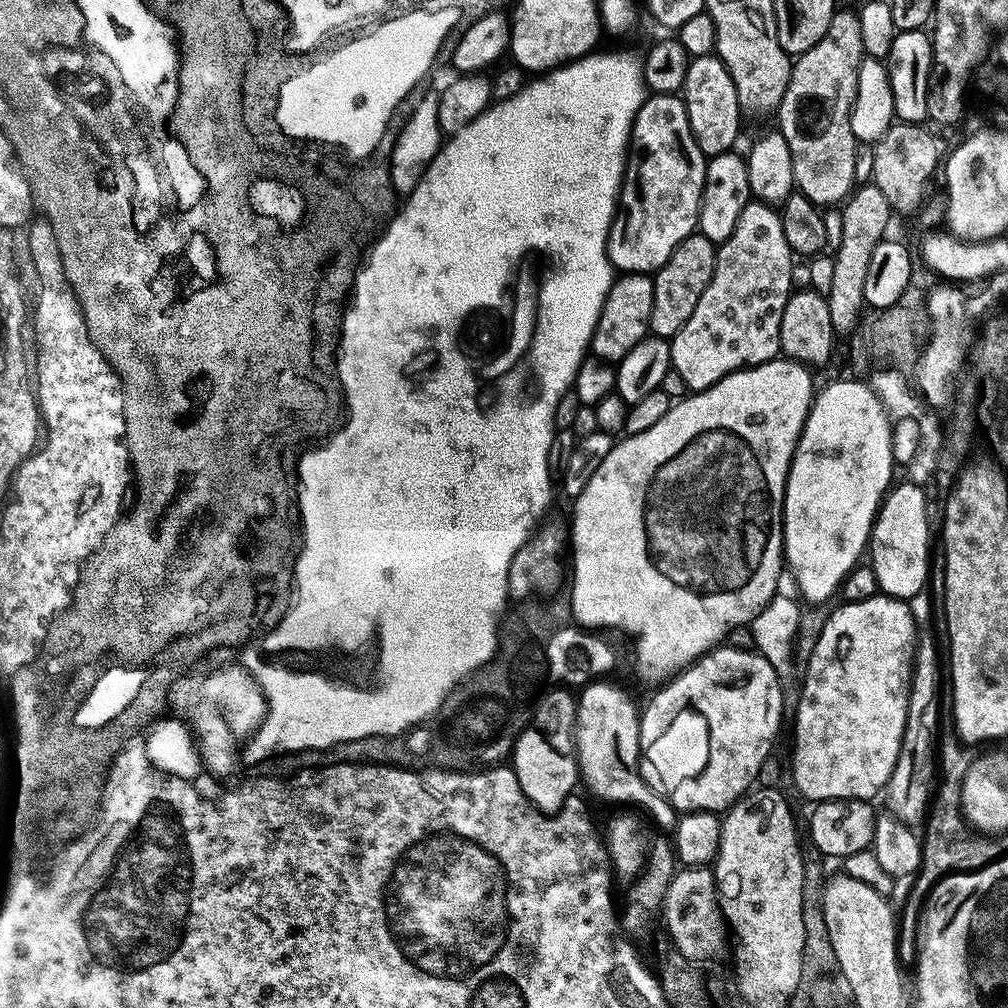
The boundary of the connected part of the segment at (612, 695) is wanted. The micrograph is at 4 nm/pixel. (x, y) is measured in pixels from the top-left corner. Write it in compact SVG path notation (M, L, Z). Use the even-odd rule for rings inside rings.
M592 682L583 689L580 705L576 708L576 724L574 720L574 751L582 784L585 784L600 800L640 800L649 795L650 789L645 777L638 771L638 761L642 756L642 741L640 738L640 721L638 708L632 705L632 700L620 688L612 684Z

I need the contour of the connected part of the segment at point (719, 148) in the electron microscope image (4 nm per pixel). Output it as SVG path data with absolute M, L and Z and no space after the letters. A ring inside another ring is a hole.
M709 54L689 59L682 99L687 107L691 132L705 157L711 158L718 153L727 152L735 145L733 143L742 119L738 90L734 90L734 82L719 56Z

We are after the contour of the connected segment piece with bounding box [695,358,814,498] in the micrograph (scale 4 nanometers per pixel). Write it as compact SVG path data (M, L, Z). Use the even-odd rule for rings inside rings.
M777 358L765 364L753 364L723 376L717 384L711 384L704 391L695 393L698 402L707 404L711 409L706 414L707 424L714 423L718 417L728 423L728 428L736 428L760 456L764 472L770 474L772 496L784 494L784 483L788 479L788 468L796 453L796 444L808 420L808 410L814 399L812 378L803 367L793 361Z

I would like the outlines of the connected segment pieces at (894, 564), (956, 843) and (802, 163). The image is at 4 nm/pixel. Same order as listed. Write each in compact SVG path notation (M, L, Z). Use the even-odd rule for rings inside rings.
M911 482L898 484L885 495L880 510L876 514L870 537L870 556L872 552L870 563L874 574L878 578L880 592L883 595L908 602L911 601L913 596L921 595L929 583L928 508L924 505L925 489L921 485Z
M948 784L948 788L944 788L944 796L935 793L923 828L920 870L911 881L913 884L908 892L908 905L904 908L904 917L901 915L898 920L898 956L901 961L911 961L917 955L918 913L934 885L952 873L974 872L985 864L991 864L993 860L999 860L1002 855L1002 849L995 844L995 839L973 830L966 822L961 808L956 804L956 784Z
M838 10L832 15L830 26L826 26L826 34L822 34L822 38L818 38L818 42L814 42L810 50L795 57L790 82L786 86L786 94L782 94L782 102L778 109L778 132L784 136L789 147L795 187L805 201L839 205L853 189L854 158L858 141L854 138L854 130L850 130L850 114L858 90L860 64L864 59L866 57L862 46L860 17L855 11L844 10Z

